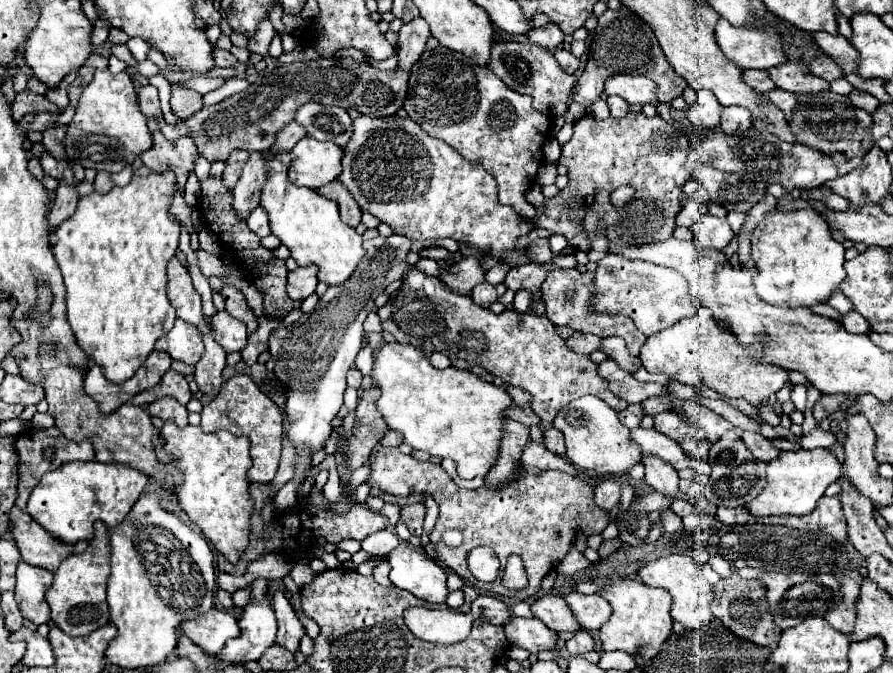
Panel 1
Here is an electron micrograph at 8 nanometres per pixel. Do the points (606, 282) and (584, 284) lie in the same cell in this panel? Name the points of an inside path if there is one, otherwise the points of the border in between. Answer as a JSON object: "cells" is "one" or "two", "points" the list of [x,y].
{"cells":"two","points":[[595,273],[594,283],[596,292],[591,302],[591,308],[594,308],[598,313],[627,315],[646,336]]}

